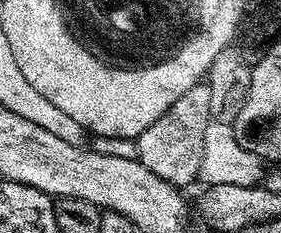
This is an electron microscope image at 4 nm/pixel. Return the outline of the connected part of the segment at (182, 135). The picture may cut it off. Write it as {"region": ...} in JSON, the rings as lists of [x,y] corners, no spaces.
{"region":[[[203,82],[192,86],[188,94],[176,98],[144,134],[136,137],[138,141],[138,161],[156,178],[164,178],[164,182],[175,186],[195,183],[200,174],[200,162],[204,158],[204,130],[212,122],[210,119],[210,107],[212,106],[212,90]]]}

